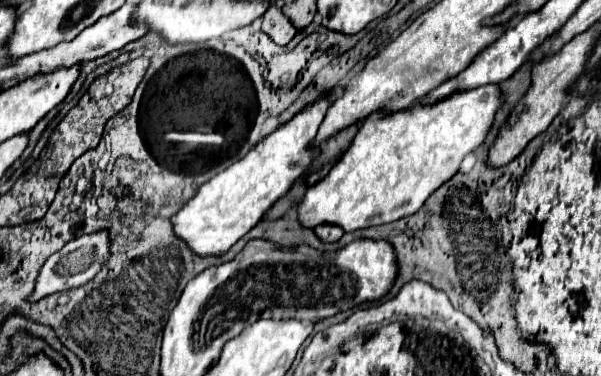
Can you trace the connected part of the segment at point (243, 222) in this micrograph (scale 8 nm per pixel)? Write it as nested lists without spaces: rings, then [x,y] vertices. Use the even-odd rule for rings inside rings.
[[[326,97],[304,107],[292,121],[280,125],[264,137],[246,157],[232,163],[228,169],[206,181],[196,195],[170,217],[174,235],[198,257],[222,257],[242,235],[246,235],[272,203],[288,193],[292,183],[300,179],[314,159],[314,149],[308,149],[328,109]]]

